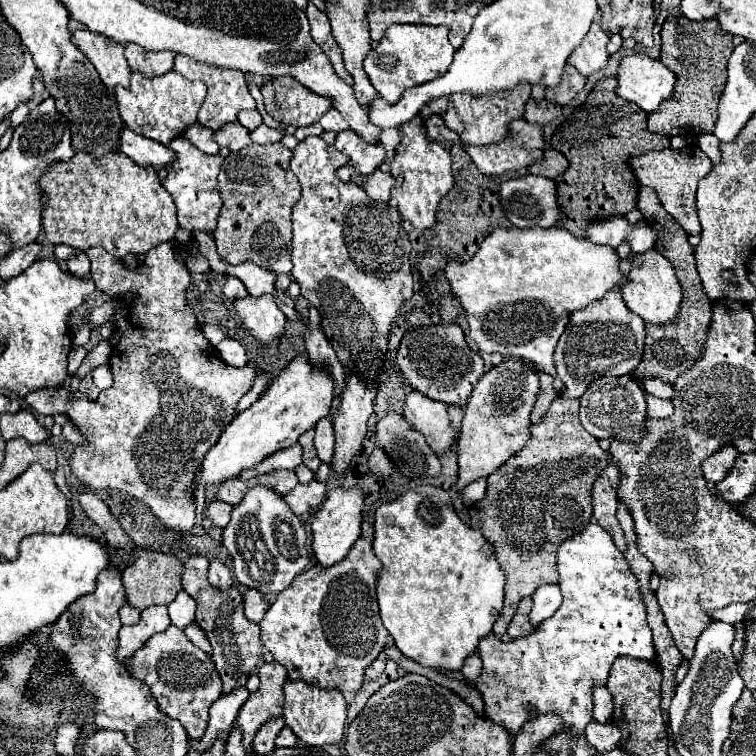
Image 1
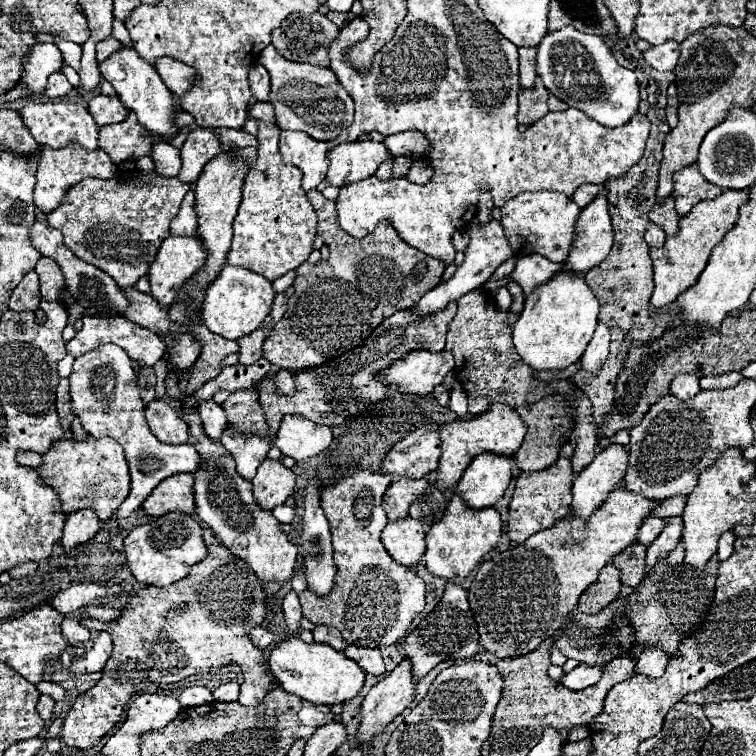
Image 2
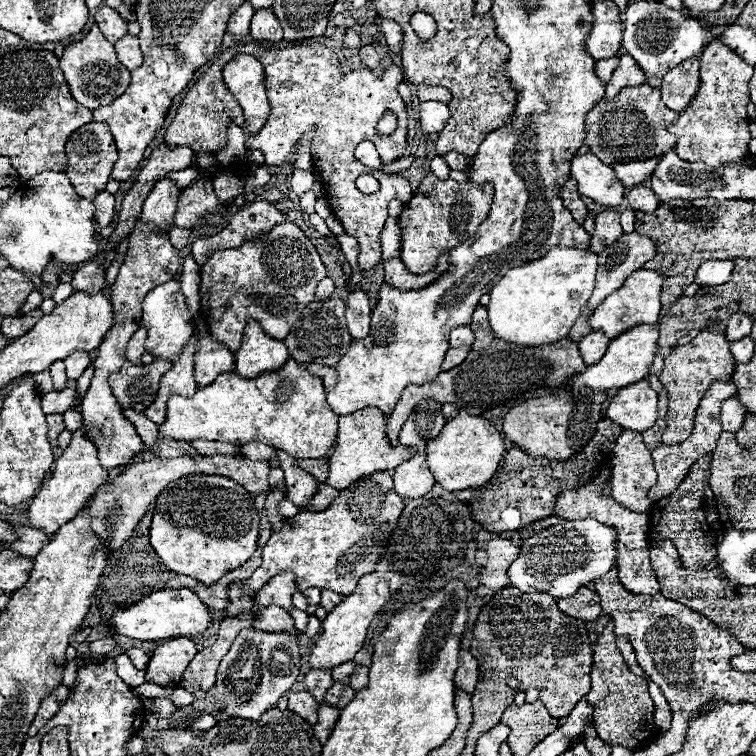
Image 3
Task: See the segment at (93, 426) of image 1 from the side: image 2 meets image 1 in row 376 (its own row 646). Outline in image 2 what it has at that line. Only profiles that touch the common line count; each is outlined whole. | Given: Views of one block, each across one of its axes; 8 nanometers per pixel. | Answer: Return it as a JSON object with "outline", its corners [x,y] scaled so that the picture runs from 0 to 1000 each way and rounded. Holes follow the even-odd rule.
{"outline":[[[272,698],[267,709],[275,722],[275,735],[267,743],[257,746],[246,765],[217,778],[209,775],[185,778],[172,791],[172,799],[159,804],[159,815],[153,820],[135,825],[135,833],[143,836],[151,847],[151,860],[135,886],[132,902],[119,913],[114,913],[108,921],[103,921],[95,939],[85,950],[79,974],[82,981],[87,981],[90,987],[124,989],[159,955],[167,929],[201,902],[233,905],[257,892],[275,892],[294,881],[315,878],[320,884],[323,902],[317,906],[313,927],[329,935],[341,934],[354,913],[368,907],[368,902],[362,902],[362,897],[354,889],[354,880],[347,870],[347,860],[339,857],[328,844],[328,836],[333,831],[341,831],[352,820],[352,815],[362,807],[365,786],[354,786],[344,765],[333,757],[331,746],[302,730],[302,725],[294,722],[294,717],[286,712],[286,706],[278,698]]]}

